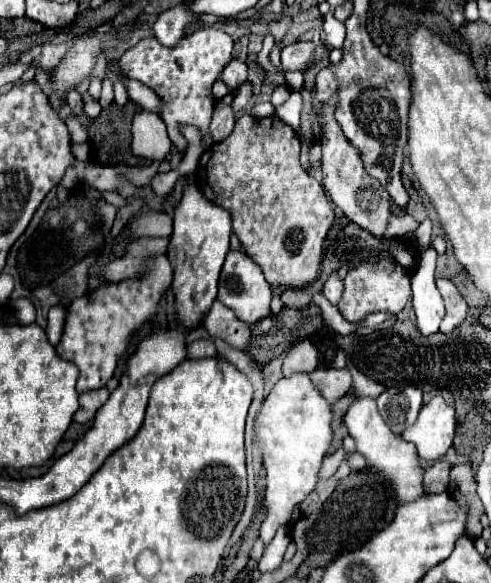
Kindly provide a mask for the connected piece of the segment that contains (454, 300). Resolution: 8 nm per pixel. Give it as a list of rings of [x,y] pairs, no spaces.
[[[440,277],[440,279],[436,279],[436,287],[438,287],[438,291],[444,299],[444,305],[446,305],[446,317],[442,319],[440,331],[450,333],[450,329],[458,327],[458,323],[462,323],[466,319],[468,305],[452,281]]]

